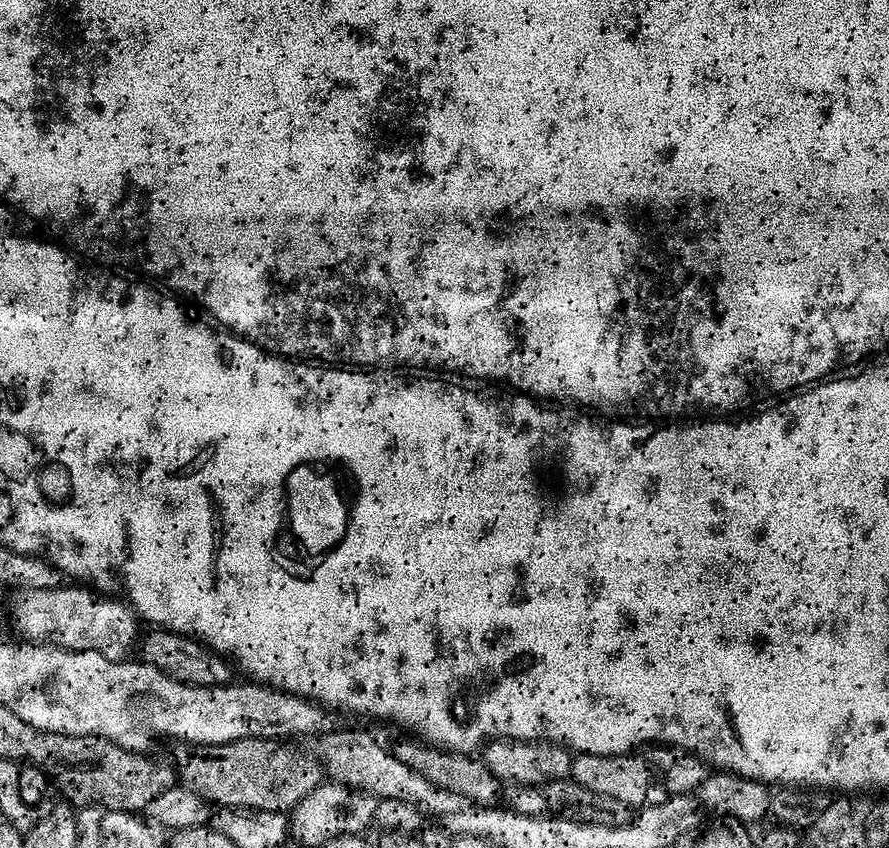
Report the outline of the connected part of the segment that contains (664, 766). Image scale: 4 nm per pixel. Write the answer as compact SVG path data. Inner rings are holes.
M664 746L646 748L639 752L624 753L618 756L575 755L571 759L569 775L576 780L581 788L594 790L618 798L632 808L643 807L650 799L653 790L661 784L668 794L682 794L696 787L696 766L690 766L685 759L674 762L673 753ZM657 748L656 750L654 750Z

